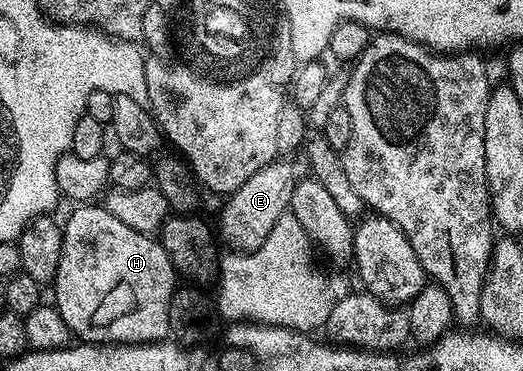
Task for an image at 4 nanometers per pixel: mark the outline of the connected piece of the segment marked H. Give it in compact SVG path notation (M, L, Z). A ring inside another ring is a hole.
M78 204L73 207L74 211L71 212L67 218L64 218L64 225L62 227L62 251L60 252L60 268L56 268L56 276L54 277L54 281L52 283L52 289L54 289L54 298L52 298L53 306L58 309L60 312L60 316L64 316L64 324L68 324L68 328L70 329L71 335L75 339L85 340L90 344L137 344L139 342L161 342L163 339L170 334L170 301L172 300L172 296L174 295L174 291L176 289L176 281L174 282L174 278L176 279L176 271L174 269L174 265L172 264L172 260L168 256L168 252L165 248L163 248L161 241L157 237L151 236L149 234L141 234L140 232L136 232L136 228L128 228L128 224L124 224L121 220L116 220L116 216L112 216L112 212L108 212L106 210L105 205L102 204Z

